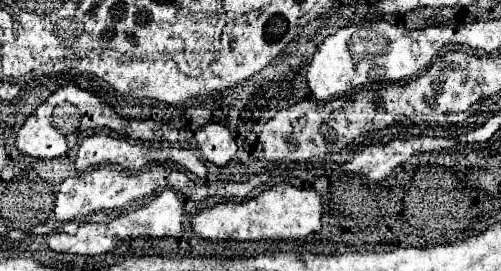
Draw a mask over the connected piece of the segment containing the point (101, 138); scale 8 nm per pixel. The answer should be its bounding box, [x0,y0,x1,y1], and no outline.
[75,133,143,171]

